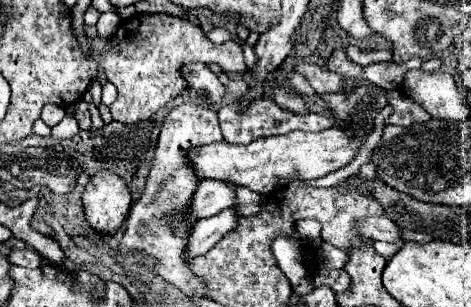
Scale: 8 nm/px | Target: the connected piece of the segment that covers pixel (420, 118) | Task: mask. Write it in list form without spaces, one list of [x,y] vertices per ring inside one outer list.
[[[389,90],[387,92],[387,102],[393,108],[391,116],[387,118],[387,124],[411,126],[415,122],[427,122],[427,118],[431,118],[417,102],[403,96],[399,90]]]

